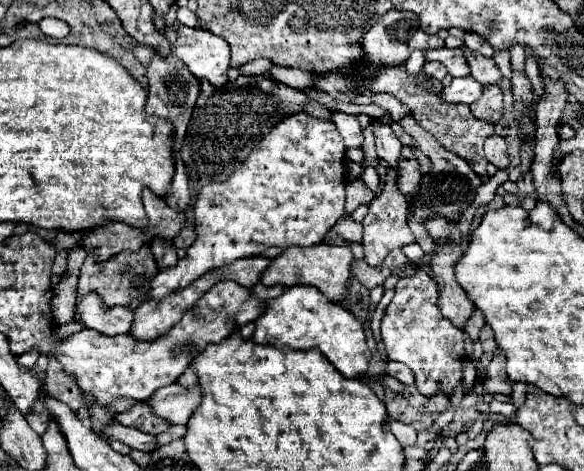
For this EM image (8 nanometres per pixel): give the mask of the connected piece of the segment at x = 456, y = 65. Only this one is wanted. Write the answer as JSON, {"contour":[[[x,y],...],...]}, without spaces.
{"contour":[[[442,47],[442,49],[434,49],[434,51],[426,51],[424,57],[426,57],[426,61],[444,63],[452,77],[470,77],[470,65],[466,63],[462,47],[458,47],[458,49]]]}

